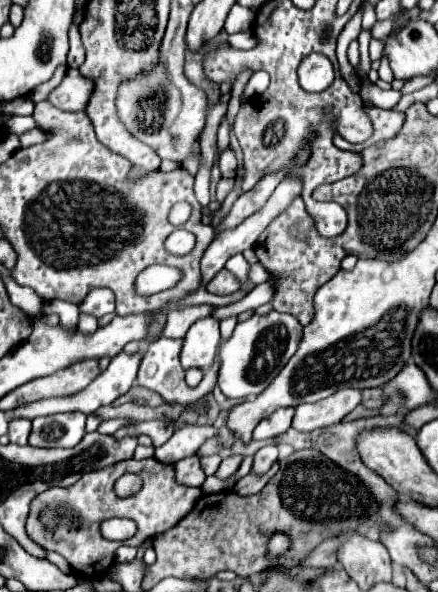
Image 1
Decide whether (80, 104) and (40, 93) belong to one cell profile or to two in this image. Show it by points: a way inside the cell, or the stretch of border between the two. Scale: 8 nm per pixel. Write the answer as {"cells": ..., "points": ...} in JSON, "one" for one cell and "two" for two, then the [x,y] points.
{"cells":"two","points":[[48,99],[50,93],[64,80],[69,68]]}

